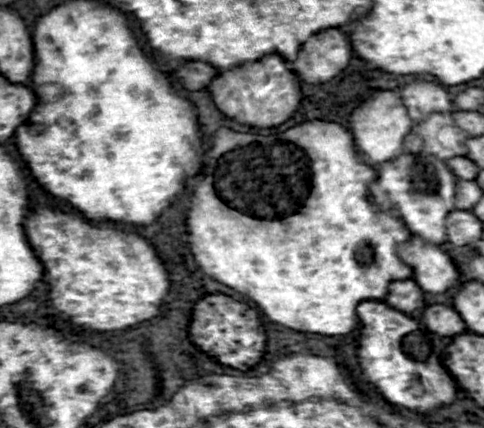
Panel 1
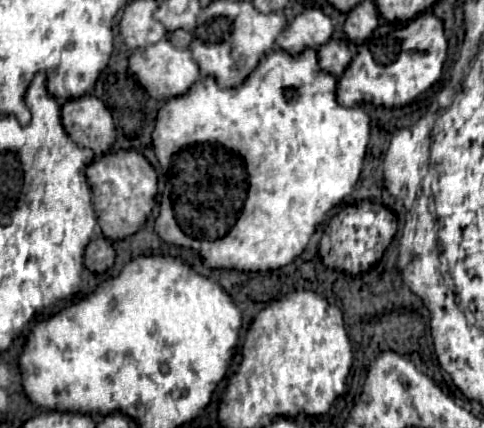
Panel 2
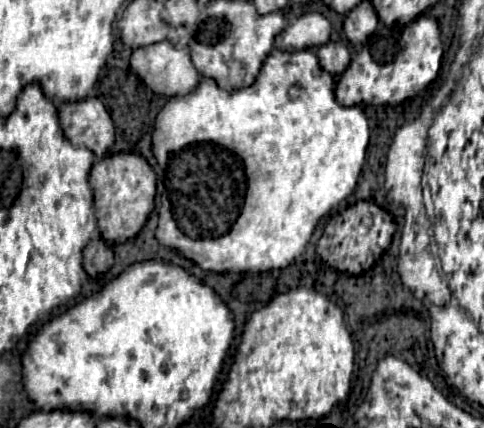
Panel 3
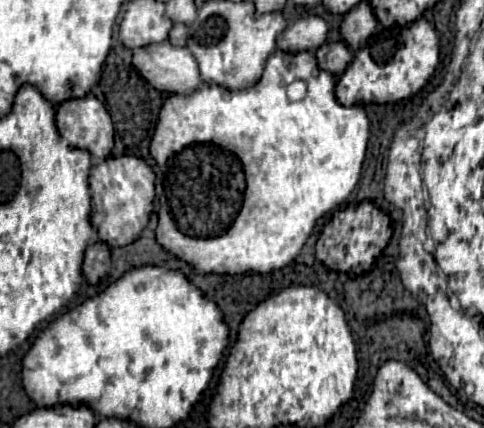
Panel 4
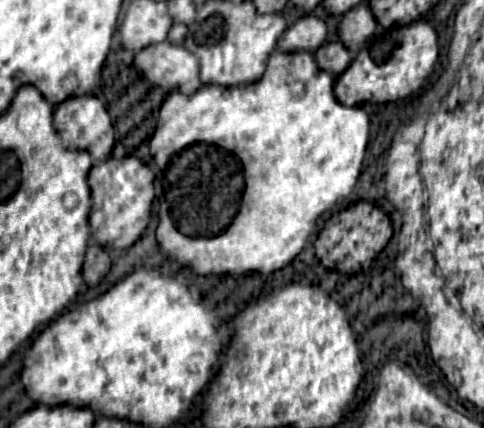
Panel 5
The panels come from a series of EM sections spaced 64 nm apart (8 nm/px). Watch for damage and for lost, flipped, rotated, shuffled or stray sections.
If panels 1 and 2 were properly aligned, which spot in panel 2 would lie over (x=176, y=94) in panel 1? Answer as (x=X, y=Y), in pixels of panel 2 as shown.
(x=118, y=272)

